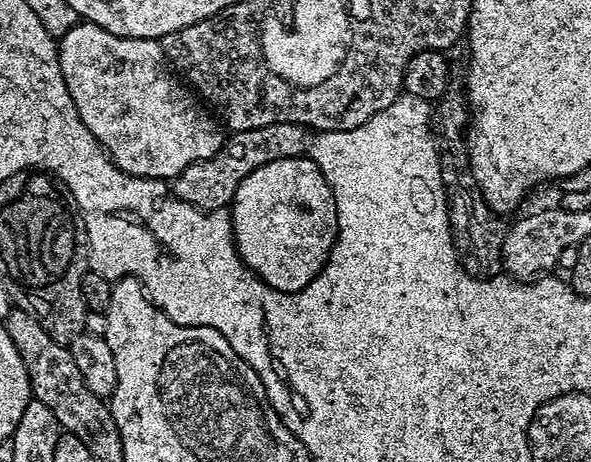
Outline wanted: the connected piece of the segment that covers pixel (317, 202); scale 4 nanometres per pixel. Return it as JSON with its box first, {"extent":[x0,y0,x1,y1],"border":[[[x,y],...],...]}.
{"extent":[234,157,334,283],"border":[[[312,157],[278,159],[268,166],[249,170],[236,190],[234,203],[237,206],[234,232],[238,251],[251,270],[253,267],[264,272],[272,283],[280,283],[290,275],[287,262],[271,263],[272,257],[277,256],[280,238],[320,239],[320,231],[328,231],[334,225],[332,190]]]}

